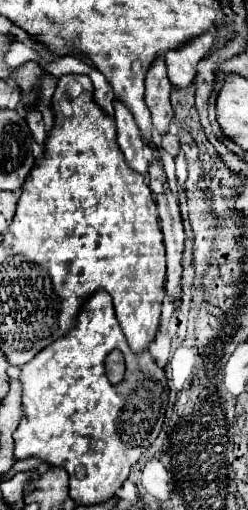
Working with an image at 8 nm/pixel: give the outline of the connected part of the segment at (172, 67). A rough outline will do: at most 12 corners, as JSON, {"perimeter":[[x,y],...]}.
{"perimeter":[[213,31],[165,53],[167,75],[175,87],[189,87],[197,63],[211,53]]}

